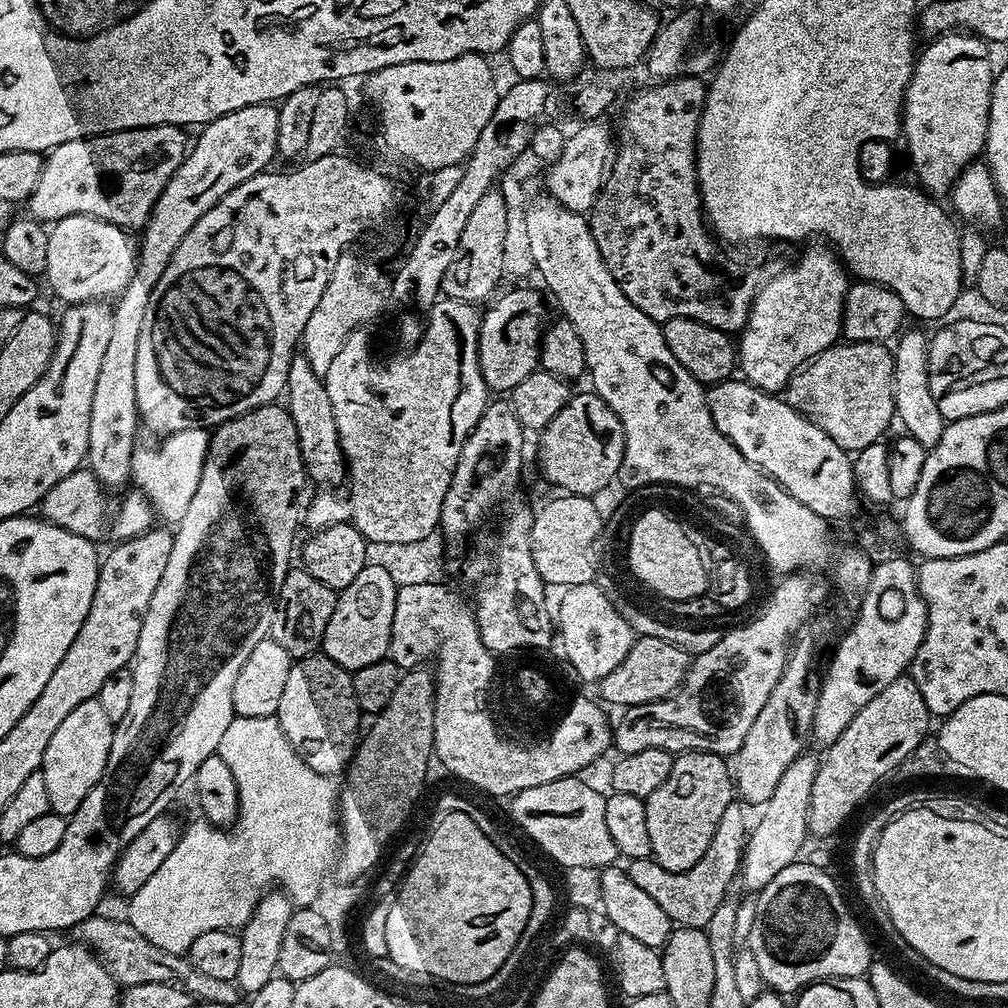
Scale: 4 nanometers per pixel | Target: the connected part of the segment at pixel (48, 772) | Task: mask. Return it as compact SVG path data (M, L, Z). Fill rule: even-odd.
M96 700L82 702L82 706L77 706L58 730L54 730L46 746L42 771L46 778L46 794L50 794L50 809L57 816L73 816L86 794L94 790L98 778L102 778L110 758L113 731L114 725Z

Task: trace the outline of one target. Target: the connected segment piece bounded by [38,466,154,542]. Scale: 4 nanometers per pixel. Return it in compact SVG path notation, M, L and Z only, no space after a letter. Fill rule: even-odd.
M86 466L78 467L74 474L62 478L58 486L53 486L43 496L38 505L38 512L45 520L49 520L54 526L64 530L70 530L72 534L84 536L93 542L99 541L104 527L108 524L108 532L113 536L113 541L129 540L143 532L149 532L154 527L154 513L152 503L145 498L139 490L125 491L116 513L112 516L112 504L108 501L109 493L106 491L100 479Z

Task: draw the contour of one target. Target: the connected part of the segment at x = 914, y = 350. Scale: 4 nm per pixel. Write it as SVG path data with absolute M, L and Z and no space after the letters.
M920 332L899 333L894 344L894 402L895 415L904 423L903 431L914 437L926 450L933 448L944 433L944 415L938 410L938 402L934 402L934 394L930 394L930 374L928 373L928 341L927 335Z

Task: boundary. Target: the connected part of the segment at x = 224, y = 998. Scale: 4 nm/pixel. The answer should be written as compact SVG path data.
M93 914L74 928L75 939L86 949L91 949L101 964L108 969L108 973L120 986L142 986L146 982L162 982L172 984L190 993L197 1001L222 1002L225 1006L232 1006L242 1000L242 993L235 983L222 978L206 978L199 970L194 970L190 962L179 952L162 950L154 946L127 919L111 920L108 916Z

